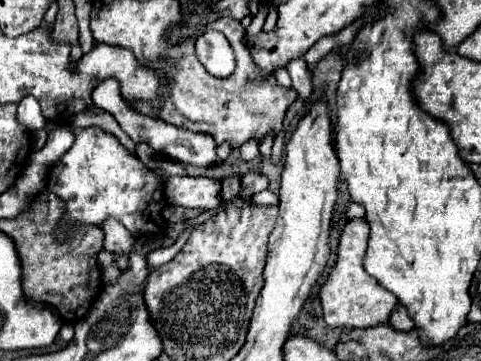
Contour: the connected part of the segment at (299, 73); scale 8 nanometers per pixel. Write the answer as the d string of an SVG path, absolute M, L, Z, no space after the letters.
M302 58L292 60L286 70L288 70L290 76L292 76L292 88L298 92L298 96L300 96L304 102L308 102L310 96L312 96L312 92L314 92L314 86L312 86L312 74L308 72L306 62L304 62Z

